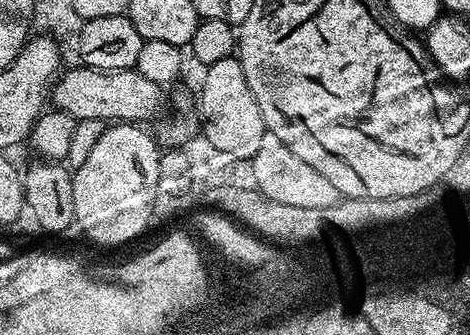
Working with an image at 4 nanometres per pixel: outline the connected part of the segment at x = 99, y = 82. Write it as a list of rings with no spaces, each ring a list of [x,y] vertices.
[[[80,63],[65,68],[56,77],[51,89],[50,101],[57,109],[73,117],[76,122],[86,119],[105,123],[148,123],[152,116],[166,105],[163,88],[145,79],[137,69],[91,69]]]

